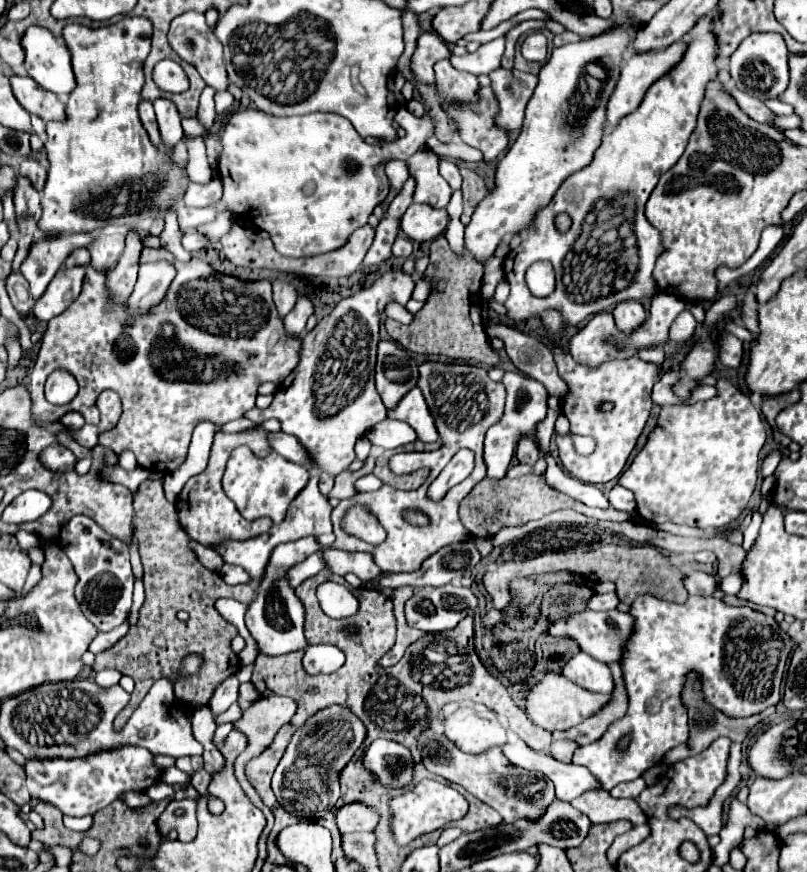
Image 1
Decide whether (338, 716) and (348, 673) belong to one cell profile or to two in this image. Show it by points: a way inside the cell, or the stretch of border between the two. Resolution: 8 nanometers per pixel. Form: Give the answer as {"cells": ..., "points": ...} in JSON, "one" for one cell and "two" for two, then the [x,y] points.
{"cells":"two","points":[[299,729],[319,710],[333,704],[341,704],[342,707],[349,708],[366,726],[367,733],[364,741]]}

